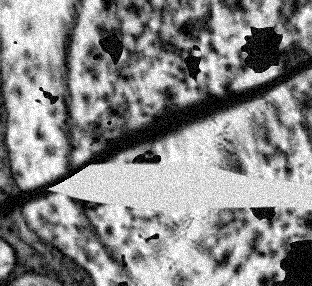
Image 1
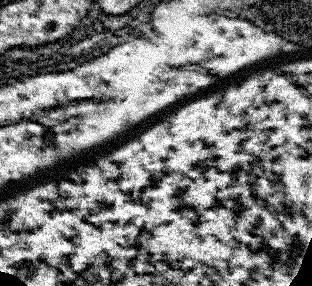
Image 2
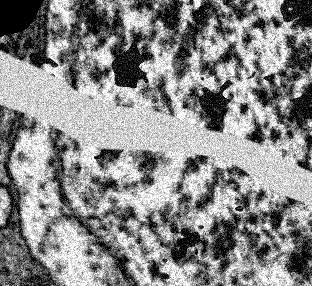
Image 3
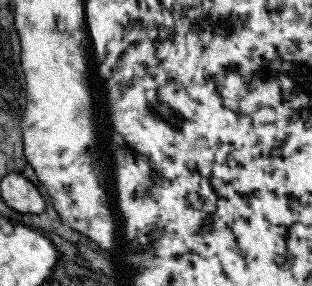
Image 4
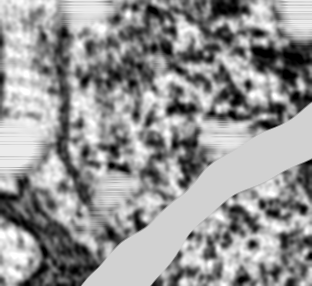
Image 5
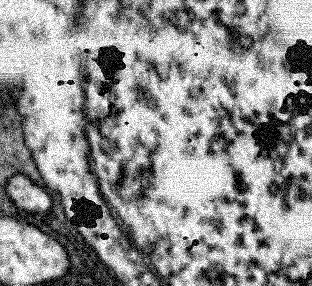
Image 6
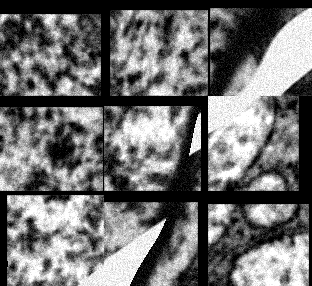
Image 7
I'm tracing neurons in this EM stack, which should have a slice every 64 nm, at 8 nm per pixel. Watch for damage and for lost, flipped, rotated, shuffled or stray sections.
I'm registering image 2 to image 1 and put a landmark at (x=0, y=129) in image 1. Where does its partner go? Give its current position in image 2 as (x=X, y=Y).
(x=257, y=18)

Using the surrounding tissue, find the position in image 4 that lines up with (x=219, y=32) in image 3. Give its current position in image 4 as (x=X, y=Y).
(x=238, y=185)

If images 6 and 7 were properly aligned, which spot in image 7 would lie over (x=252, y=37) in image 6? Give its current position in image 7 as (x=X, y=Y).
(x=51, y=44)

